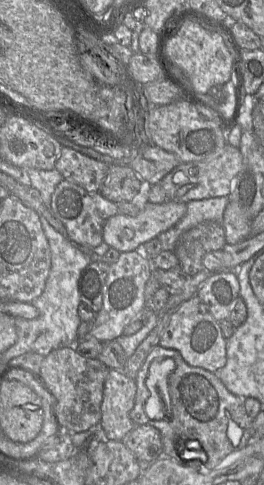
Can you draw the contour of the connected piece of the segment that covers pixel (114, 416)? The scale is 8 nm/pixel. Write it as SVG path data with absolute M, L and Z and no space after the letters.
M109 369L104 382L100 425L105 438L122 439L136 426L129 413L136 396L135 379L123 371Z

